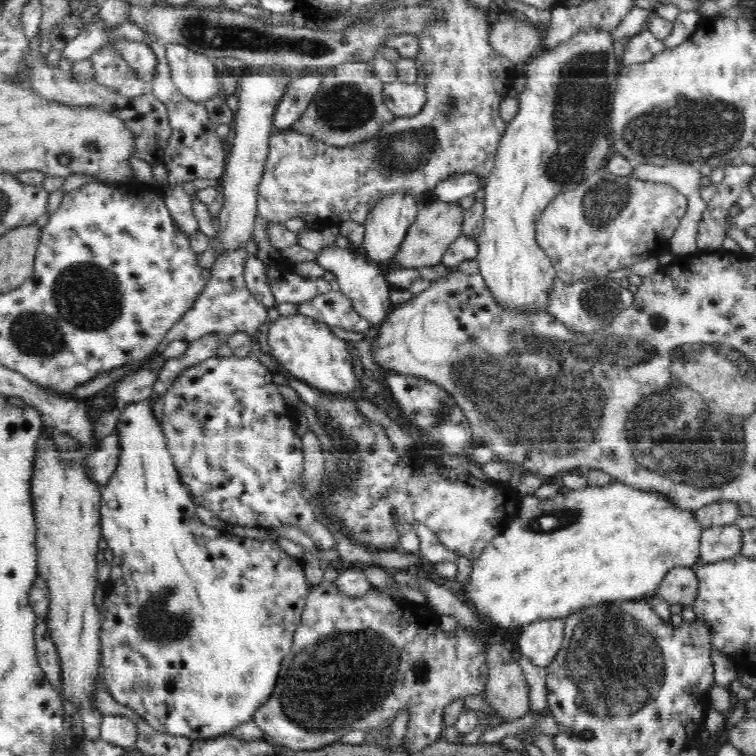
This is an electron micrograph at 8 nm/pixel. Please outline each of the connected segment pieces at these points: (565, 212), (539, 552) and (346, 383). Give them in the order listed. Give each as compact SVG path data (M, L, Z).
M605 167L597 170L574 190L558 194L536 221L535 239L544 250L557 278L565 283L590 277L604 277L612 270L626 269L636 262L658 258L669 250L669 238L679 228L688 207L688 200L673 186L638 180L633 175L616 176Z
M617 480L611 481L605 486L584 486L578 490L561 489L558 496L540 500L534 495L526 495L520 498L520 508L516 516L508 524L503 534L496 536L492 542L488 543L480 553L478 558L472 560L470 574L467 583L460 591L461 597L468 602L474 610L478 610L484 618L502 628L523 629L525 626L540 620L566 619L576 611L593 608L602 602L614 601L634 601L645 600L649 596L654 596L655 592L665 577L665 574L676 567L693 567L700 563L699 547L703 529L697 523L695 513L687 510L680 510L674 506L665 496L636 490L631 486L626 486Z
M303 314L279 317L271 323L267 336L262 338L261 350L274 356L283 372L329 394L357 396L359 384L353 369L352 355L344 339L332 333L330 325Z

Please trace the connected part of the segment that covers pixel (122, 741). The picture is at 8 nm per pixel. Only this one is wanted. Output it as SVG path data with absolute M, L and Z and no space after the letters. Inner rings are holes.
M113 714L103 716L99 736L102 741L134 749L138 735L137 726L131 718Z

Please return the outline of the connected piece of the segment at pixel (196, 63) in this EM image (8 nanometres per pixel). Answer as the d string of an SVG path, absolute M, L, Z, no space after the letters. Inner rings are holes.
M172 42L166 44L165 47L165 56L170 66L171 79L176 88L188 100L200 104L217 95L223 95L223 86L219 80L221 73L217 72L212 58L192 51L190 48L186 48L184 44L173 44Z

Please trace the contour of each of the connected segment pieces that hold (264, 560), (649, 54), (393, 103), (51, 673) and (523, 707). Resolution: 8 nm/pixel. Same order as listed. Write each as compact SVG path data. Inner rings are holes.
M142 400L141 402L136 402L130 405L121 406L118 405L119 420L117 423L116 432L119 433L120 437L120 459L117 470L113 472L110 477L108 484L101 489L101 500L100 500L100 524L101 524L101 536L102 539L106 540L108 548L112 550L113 559L111 560L111 576L107 581L109 583L109 592L107 596L102 600L101 606L98 608L101 618L101 630L102 634L99 635L101 642L101 659L99 664L101 667L101 675L106 683L106 689L108 693L114 697L116 702L128 707L131 711L134 711L136 715L142 717L148 725L153 729L163 733L170 733L174 736L181 736L189 738L191 741L199 739L210 739L211 737L220 737L221 735L228 734L233 728L236 728L239 724L248 722L252 720L253 714L262 706L267 698L271 696L274 687L276 686L277 679L281 670L281 664L283 658L288 656L293 643L293 636L295 630L298 628L301 620L302 610L304 610L304 604L306 604L306 598L308 598L309 586L306 578L304 577L304 567L299 559L296 559L288 555L278 543L269 541L261 542L260 540L254 540L254 538L240 538L240 536L234 536L234 534L228 534L224 536L219 530L210 528L206 526L201 520L199 520L198 515L196 515L197 505L192 500L190 496L190 491L188 487L180 480L176 468L174 467L174 462L172 461L172 456L167 449L167 442L165 439L164 431L162 431L162 424L156 421L153 414L152 400Z
M644 28L631 37L620 62L622 65L645 64L666 50L668 49L664 41L656 38L647 28Z
M388 82L382 86L384 104L398 117L416 116L426 102L426 89L417 84Z
M37 614L36 628L34 630L36 639L36 652L39 665L43 669L46 678L50 684L60 691L60 684L62 684L60 657L54 641L50 638L51 634L48 632L48 627L44 616Z
M492 642L486 657L485 666L488 668L488 678L485 679L484 692L486 697L484 700L490 703L500 717L507 722L520 718L528 712L529 709L529 686L524 679L523 669L520 663L513 660L512 651L504 648L504 645L498 646L498 642Z

